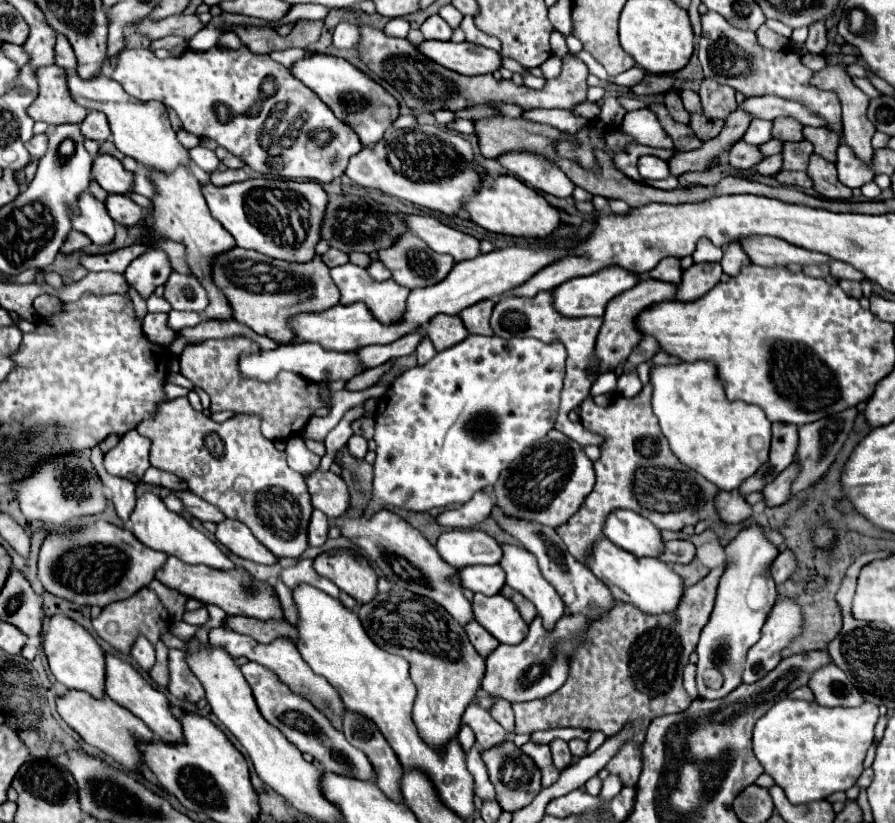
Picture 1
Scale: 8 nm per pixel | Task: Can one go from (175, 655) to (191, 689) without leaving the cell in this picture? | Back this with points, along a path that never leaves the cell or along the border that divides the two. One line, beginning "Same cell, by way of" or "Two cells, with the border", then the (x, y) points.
Same cell, by way of (175, 675)

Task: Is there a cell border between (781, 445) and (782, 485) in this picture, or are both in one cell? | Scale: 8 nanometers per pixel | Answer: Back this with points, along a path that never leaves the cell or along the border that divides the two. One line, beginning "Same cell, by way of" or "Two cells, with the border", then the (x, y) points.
Two cells, with the border (761, 491), (770, 482), (773, 482), (774, 478), (779, 476), (780, 472), (783, 472), (793, 462), (793, 459), (796, 458)

